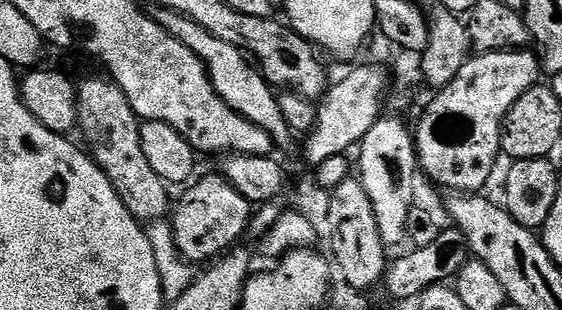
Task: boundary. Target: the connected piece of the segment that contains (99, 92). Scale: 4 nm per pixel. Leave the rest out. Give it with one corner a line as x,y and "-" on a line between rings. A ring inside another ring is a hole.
105,75
102,76
90,76
83,84
79,83
77,85
77,131
79,133
82,131
82,136
86,139
87,144
85,144
85,147
88,149
89,155
92,157
94,163
97,164
98,169
112,182
112,186
116,190
120,202
124,202
126,209
139,222
161,220
172,208
172,196
170,200
169,194
166,193
168,185
157,176
156,171
152,170
151,163
147,161
147,157
144,155
141,145
141,123
138,115
132,110
128,98
124,94
124,90
120,90
120,86
115,84
113,79
107,78

